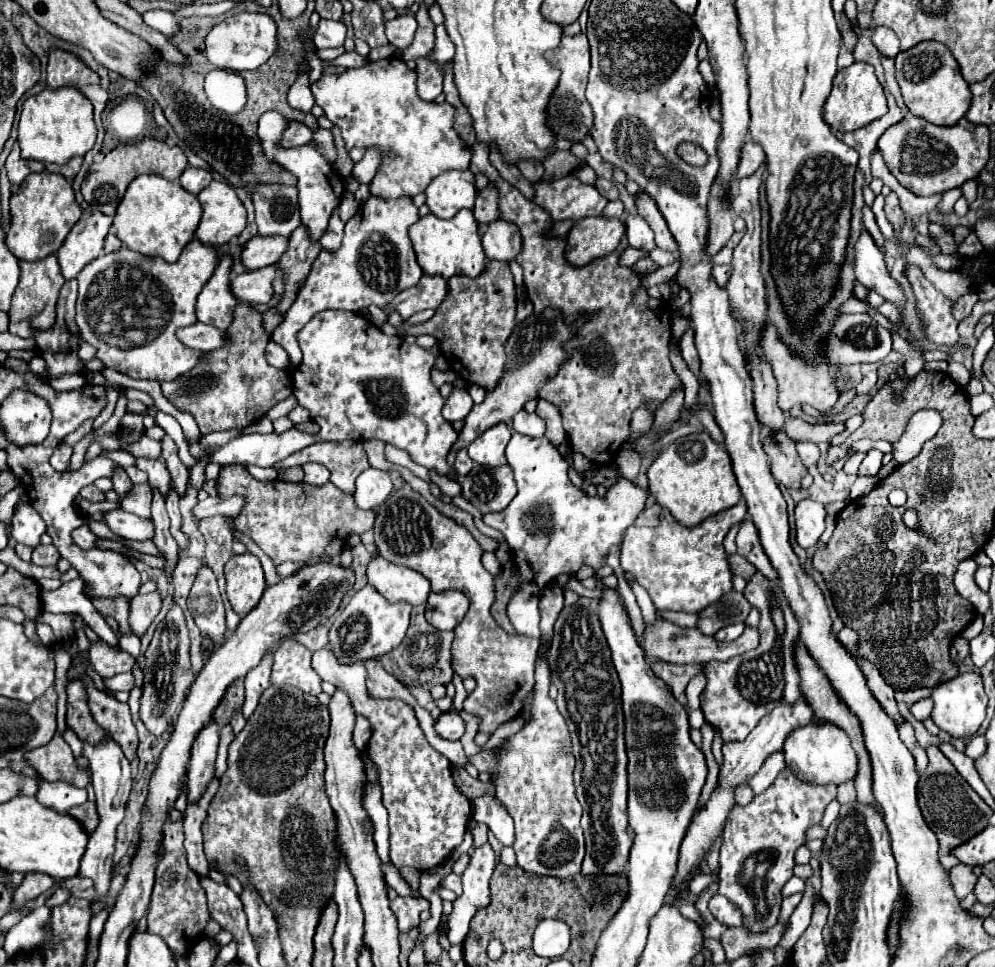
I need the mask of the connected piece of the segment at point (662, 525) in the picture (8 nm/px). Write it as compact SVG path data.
M741 499L735 507L715 513L695 527L685 527L665 507L655 503L625 531L621 567L635 573L637 583L649 593L659 611L699 613L733 589L733 571L729 569L723 539L731 527L745 519L745 515L747 507Z

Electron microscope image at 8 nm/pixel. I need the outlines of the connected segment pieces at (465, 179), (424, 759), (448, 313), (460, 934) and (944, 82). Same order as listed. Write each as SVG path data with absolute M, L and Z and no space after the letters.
M445 171L429 183L425 195L431 213L449 219L459 209L471 209L475 205L475 175L471 171Z
M319 649L313 653L313 669L319 673L323 681L329 681L336 687L345 690L350 697L351 704L356 715L363 715L371 723L371 739L367 745L367 755L377 771L377 779L383 787L383 805L389 811L389 829L391 829L391 863L401 867L413 867L417 871L431 871L439 865L443 865L455 847L463 841L469 823L471 823L471 801L457 789L453 781L453 769L451 761L443 757L439 751L435 751L415 717L415 709L407 705L401 699L361 699L367 695L367 669L363 665L341 665L335 661L335 657L327 649Z
M489 261L487 267L475 277L455 275L449 279L449 299L441 303L435 315L421 325L407 325L397 331L401 337L405 335L433 335L439 343L439 351L449 363L449 367L465 381L483 387L485 391L493 391L497 379L501 379L501 371L505 365L505 339L515 327L515 283L507 263Z
M485 843L471 853L471 863L463 873L463 895L453 903L449 917L449 943L463 943L475 911L489 905L489 879L493 869L495 851Z
M921 41L895 57L895 77L907 109L935 125L955 125L969 109L971 91L965 83L951 51L937 41Z

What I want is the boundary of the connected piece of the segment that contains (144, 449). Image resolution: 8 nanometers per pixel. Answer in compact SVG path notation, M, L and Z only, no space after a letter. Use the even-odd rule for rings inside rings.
M146 435L138 442L123 447L124 450L132 454L135 458L146 457L158 459L161 456L161 444Z

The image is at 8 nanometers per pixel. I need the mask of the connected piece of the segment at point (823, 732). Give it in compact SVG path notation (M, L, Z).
M811 721L809 725L799 727L797 731L791 731L785 739L783 753L785 753L787 767L801 781L807 781L807 783L819 783L819 785L835 783L835 785L841 785L849 779L853 779L855 773L857 773L857 755L851 747L851 741L845 735L845 731L841 731L833 723Z

